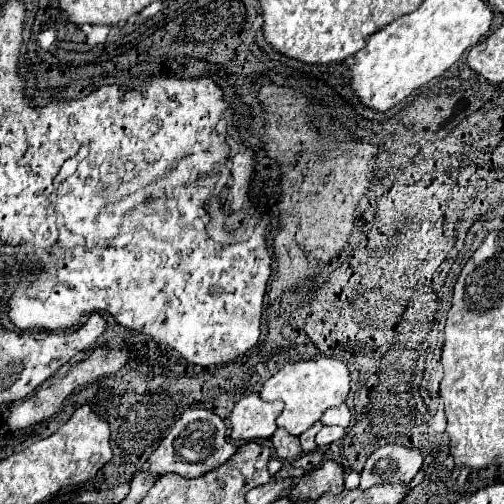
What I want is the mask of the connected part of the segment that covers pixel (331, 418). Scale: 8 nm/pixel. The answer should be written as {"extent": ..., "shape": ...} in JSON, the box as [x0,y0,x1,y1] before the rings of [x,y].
{"extent":[323,404,351,426],"shape":[[[341,404],[341,406],[335,406],[335,408],[329,408],[323,418],[323,422],[339,422],[339,426],[349,426],[351,422],[351,412],[347,408],[347,404]]]}

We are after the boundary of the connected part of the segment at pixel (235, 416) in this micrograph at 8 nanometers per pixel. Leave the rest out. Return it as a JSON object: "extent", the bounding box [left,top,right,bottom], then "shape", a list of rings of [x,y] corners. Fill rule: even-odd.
{"extent":[231,394,283,440],"shape":[[[259,394],[241,398],[231,412],[233,440],[267,440],[277,430],[275,418],[283,410],[283,402],[265,402]]]}

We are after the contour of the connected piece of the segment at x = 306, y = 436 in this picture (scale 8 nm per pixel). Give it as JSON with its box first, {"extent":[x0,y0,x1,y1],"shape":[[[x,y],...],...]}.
{"extent":[299,420,323,452],"shape":[[[319,420],[319,422],[315,422],[313,428],[309,428],[307,432],[303,432],[303,434],[299,436],[301,446],[303,446],[303,452],[313,452],[313,450],[317,448],[317,444],[315,444],[315,434],[317,434],[321,428],[323,428],[323,422]]]}

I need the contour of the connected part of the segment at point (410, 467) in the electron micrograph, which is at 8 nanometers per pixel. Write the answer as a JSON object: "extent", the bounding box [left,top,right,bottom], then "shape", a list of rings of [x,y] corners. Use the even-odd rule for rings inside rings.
{"extent":[361,444,423,488],"shape":[[[401,444],[381,446],[365,462],[361,472],[361,488],[377,484],[409,484],[421,464],[423,456],[419,450],[409,450]]]}

